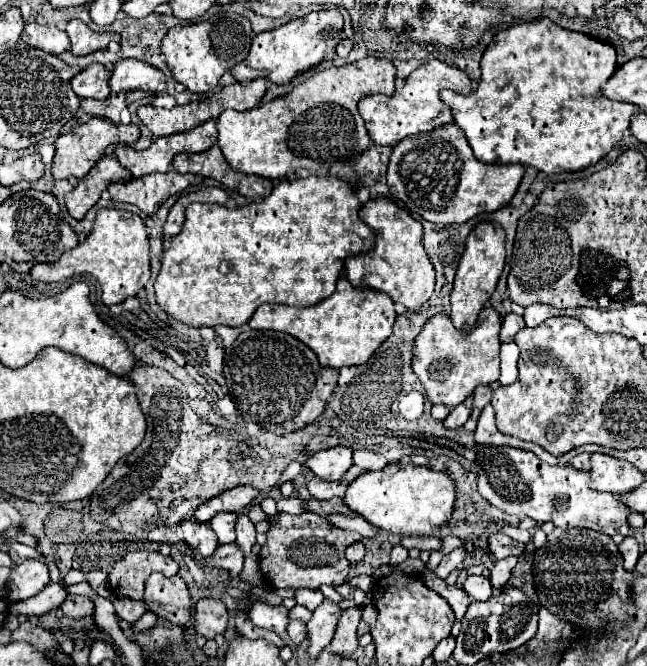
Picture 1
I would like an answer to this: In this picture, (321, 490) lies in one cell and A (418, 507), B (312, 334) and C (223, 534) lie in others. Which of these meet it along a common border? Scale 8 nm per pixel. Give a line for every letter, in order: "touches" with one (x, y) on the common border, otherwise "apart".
A: touches (352, 481)
B: apart
C: apart

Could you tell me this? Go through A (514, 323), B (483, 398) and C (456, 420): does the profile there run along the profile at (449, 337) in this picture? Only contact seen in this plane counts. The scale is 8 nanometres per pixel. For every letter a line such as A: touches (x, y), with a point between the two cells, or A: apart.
A: touches (499, 331)
B: touches (478, 386)
C: touches (461, 401)

